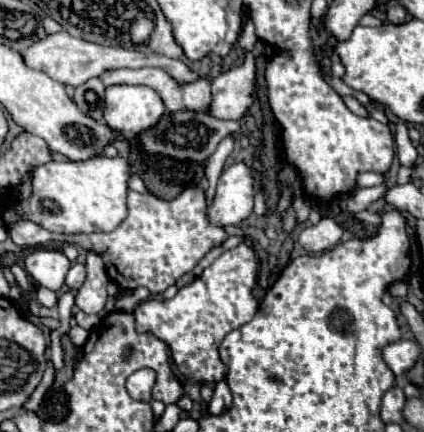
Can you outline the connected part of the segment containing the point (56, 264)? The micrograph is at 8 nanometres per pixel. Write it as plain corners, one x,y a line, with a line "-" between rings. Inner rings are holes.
35,250
25,258
27,274
49,290
61,290
65,284
65,276
71,268
71,262
61,250

